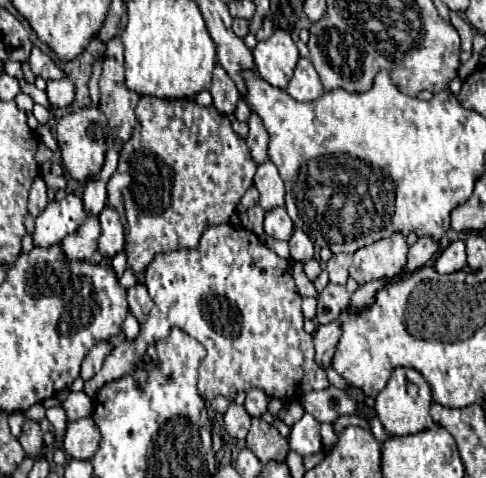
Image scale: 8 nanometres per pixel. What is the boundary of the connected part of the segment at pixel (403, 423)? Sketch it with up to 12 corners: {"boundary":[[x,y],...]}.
{"boundary":[[396,368],[374,410],[390,436],[430,428],[422,374]]}

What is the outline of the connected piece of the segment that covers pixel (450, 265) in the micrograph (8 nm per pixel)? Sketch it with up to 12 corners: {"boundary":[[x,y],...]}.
{"boundary":[[462,240],[452,242],[438,256],[434,268],[452,274],[466,266]]}

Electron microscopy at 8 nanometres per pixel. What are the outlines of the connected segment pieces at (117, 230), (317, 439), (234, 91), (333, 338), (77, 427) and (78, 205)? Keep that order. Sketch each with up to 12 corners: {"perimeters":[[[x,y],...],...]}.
{"perimeters":[[[112,204],[100,212],[98,250],[114,256],[124,248],[124,226]],[[312,414],[292,426],[288,442],[300,456],[322,448],[320,422]],[[220,66],[214,68],[210,94],[224,116],[234,114],[238,88]],[[338,324],[314,332],[316,364],[330,368],[338,344]],[[94,420],[68,422],[62,446],[90,460],[100,446]],[[78,196],[50,200],[36,218],[34,244],[62,242],[82,224]]]}

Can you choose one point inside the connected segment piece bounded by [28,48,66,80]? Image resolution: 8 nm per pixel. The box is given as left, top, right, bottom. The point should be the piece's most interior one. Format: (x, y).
(42, 65)

